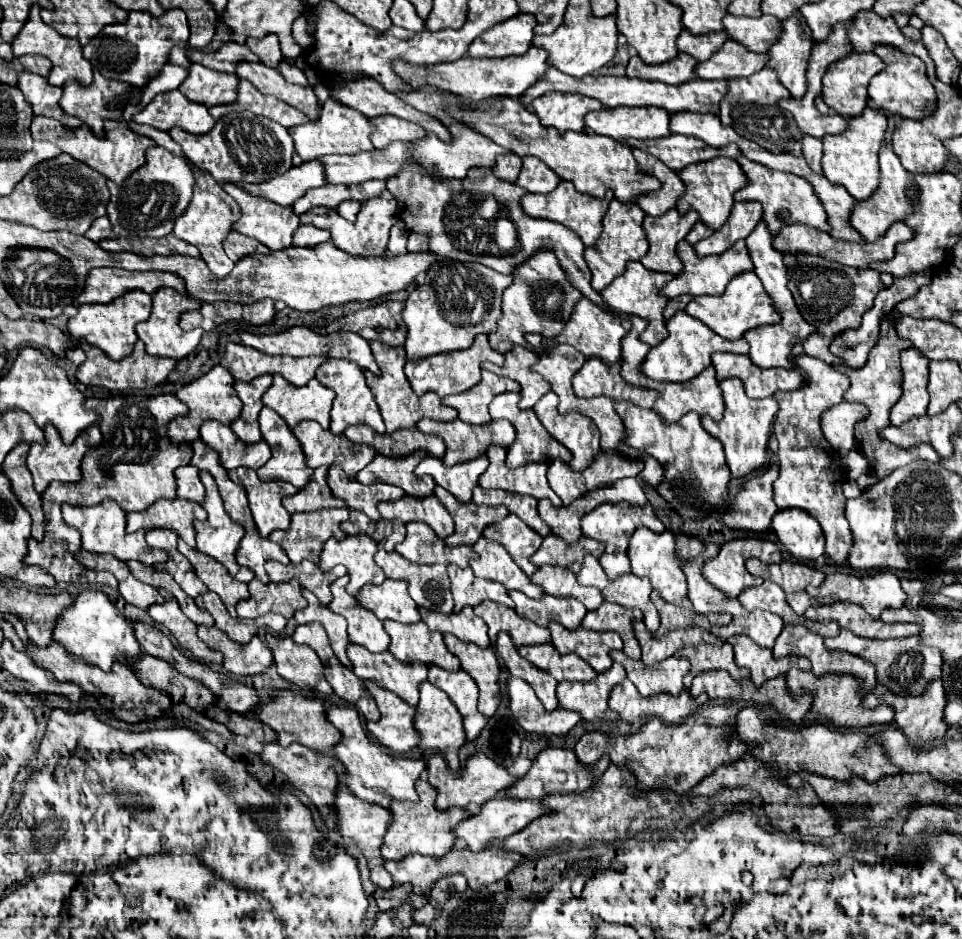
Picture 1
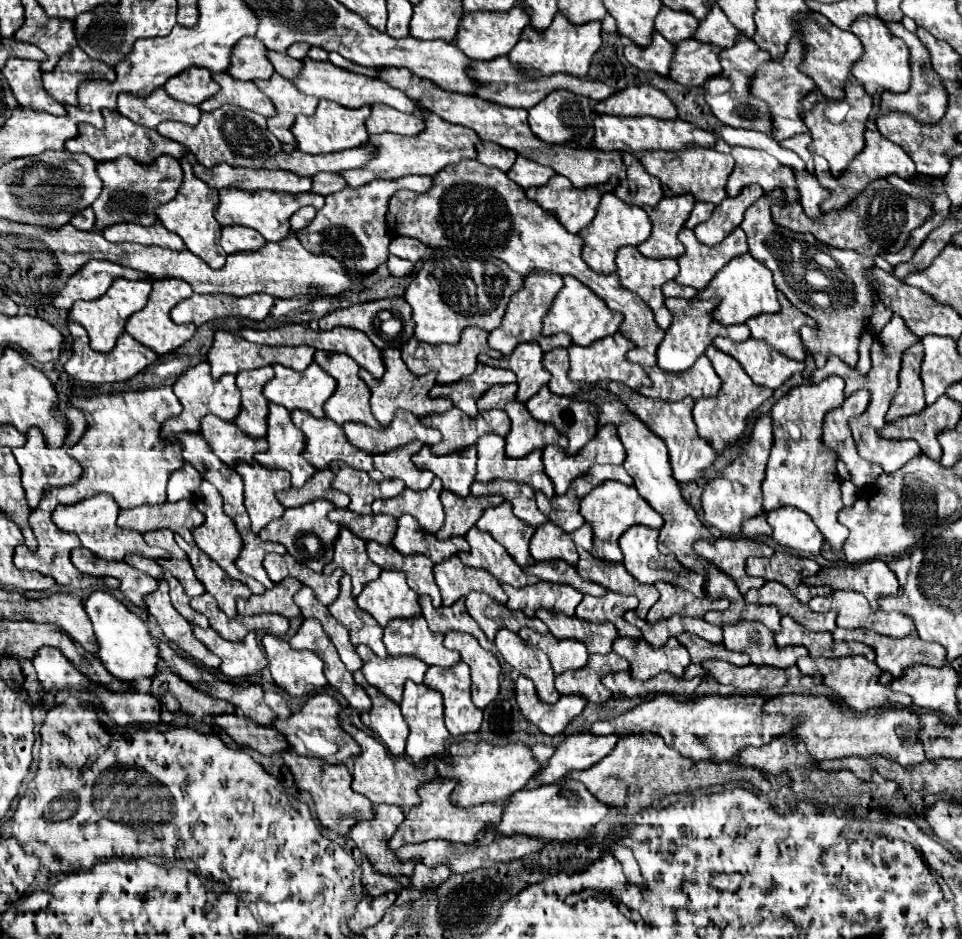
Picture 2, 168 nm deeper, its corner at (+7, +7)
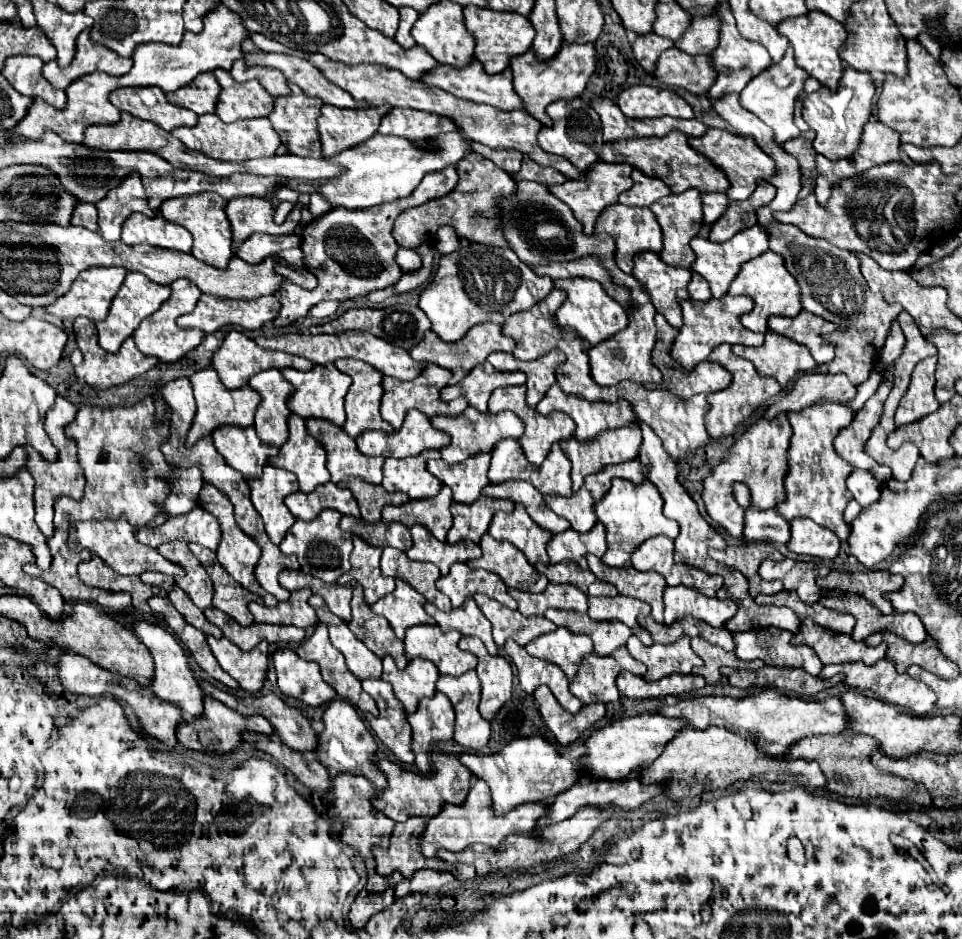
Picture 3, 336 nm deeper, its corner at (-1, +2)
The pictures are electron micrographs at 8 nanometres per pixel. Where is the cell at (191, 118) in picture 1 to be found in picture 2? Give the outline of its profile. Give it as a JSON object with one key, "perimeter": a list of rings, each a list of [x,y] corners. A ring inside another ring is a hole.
{"perimeter":[[[162,87],[152,91],[148,97],[134,97],[128,93],[118,95],[118,113],[130,121],[156,129],[162,121],[182,121],[196,125],[200,121],[200,109],[182,101],[172,99]]]}

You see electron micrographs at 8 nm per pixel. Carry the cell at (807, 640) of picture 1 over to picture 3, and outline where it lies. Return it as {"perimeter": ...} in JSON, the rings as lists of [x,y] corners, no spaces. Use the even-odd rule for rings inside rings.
{"perimeter":[[[802,620],[800,630],[792,638],[794,646],[806,644],[816,650],[820,662],[828,664],[842,664],[842,662],[856,662],[862,660],[864,664],[872,666],[886,656],[886,646],[866,646],[864,642],[852,640],[848,634],[832,632],[812,620]]]}

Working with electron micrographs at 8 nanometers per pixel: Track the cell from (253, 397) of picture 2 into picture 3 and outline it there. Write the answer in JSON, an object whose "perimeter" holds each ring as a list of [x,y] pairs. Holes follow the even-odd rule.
{"perimeter":[[[280,370],[258,372],[250,378],[250,386],[262,396],[254,428],[262,442],[280,448],[288,440],[288,418],[292,414],[288,398],[294,386],[284,380]]]}

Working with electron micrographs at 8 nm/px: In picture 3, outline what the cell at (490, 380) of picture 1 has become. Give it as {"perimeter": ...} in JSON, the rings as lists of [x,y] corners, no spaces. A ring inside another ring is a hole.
{"perimeter":[[[484,362],[476,366],[462,382],[454,386],[446,386],[440,392],[440,398],[448,402],[458,396],[464,396],[472,408],[480,412],[488,412],[488,398],[492,390],[502,386],[520,386],[520,384],[526,384],[526,376],[522,372],[500,372],[494,370],[490,362]]]}

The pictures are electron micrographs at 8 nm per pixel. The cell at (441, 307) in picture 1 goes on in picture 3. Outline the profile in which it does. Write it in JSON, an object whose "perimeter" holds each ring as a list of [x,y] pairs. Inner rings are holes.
{"perimeter":[[[466,244],[442,256],[436,276],[420,294],[420,308],[430,318],[432,330],[444,342],[456,342],[480,322],[504,324],[508,316],[542,302],[550,290],[552,278],[538,276],[510,248]]]}

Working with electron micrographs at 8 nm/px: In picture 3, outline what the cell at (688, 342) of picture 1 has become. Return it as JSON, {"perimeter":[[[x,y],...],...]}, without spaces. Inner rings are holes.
{"perimeter":[[[724,296],[724,298],[712,298],[708,302],[696,302],[696,300],[680,300],[684,324],[676,336],[676,342],[672,346],[672,358],[682,364],[684,370],[692,370],[698,362],[706,360],[708,354],[718,344],[744,344],[744,346],[762,346],[764,334],[754,334],[746,330],[740,324],[740,316],[750,312],[754,302],[748,296]]]}

